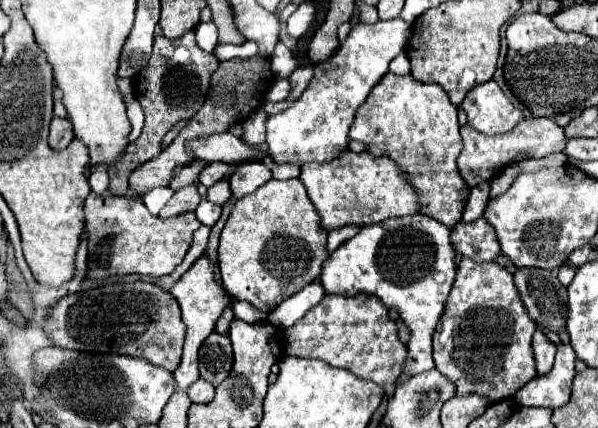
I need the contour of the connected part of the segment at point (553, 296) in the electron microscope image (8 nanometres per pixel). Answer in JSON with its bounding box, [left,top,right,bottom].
[515,269,567,333]

